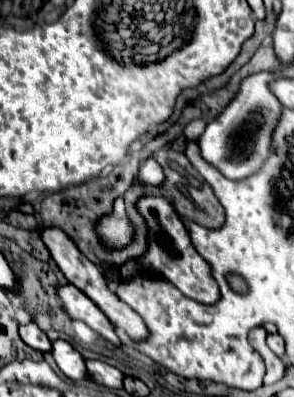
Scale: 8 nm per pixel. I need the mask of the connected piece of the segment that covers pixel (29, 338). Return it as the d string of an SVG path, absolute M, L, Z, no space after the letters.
M29 321L29 323L25 323L25 325L19 325L19 335L21 335L21 339L29 345L29 347L33 347L33 349L37 349L37 351L51 351L51 341L47 339L47 335L37 327L37 323L33 323L33 321Z

